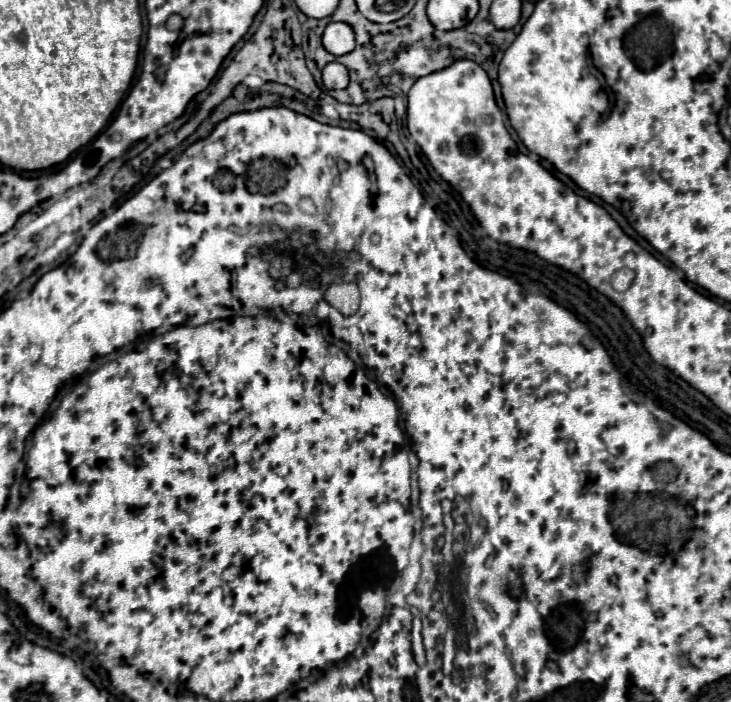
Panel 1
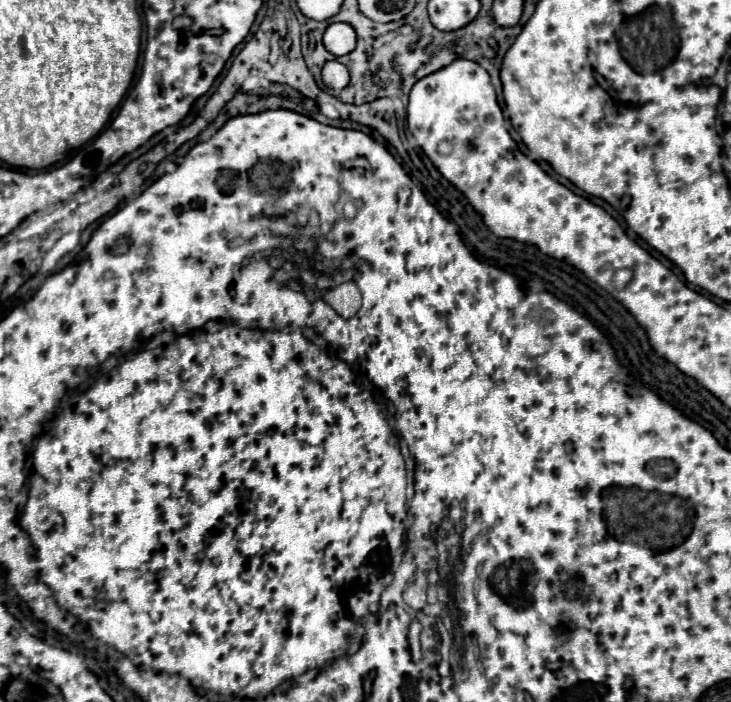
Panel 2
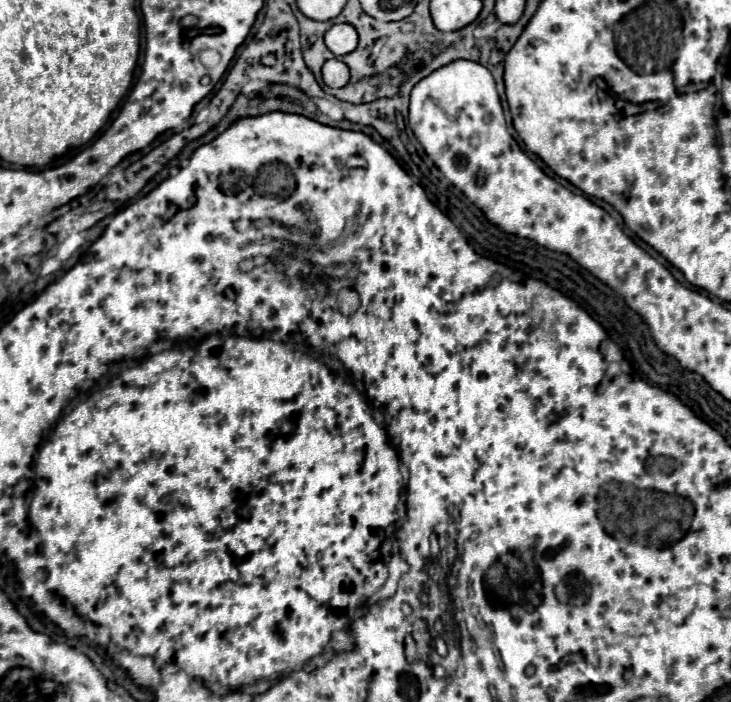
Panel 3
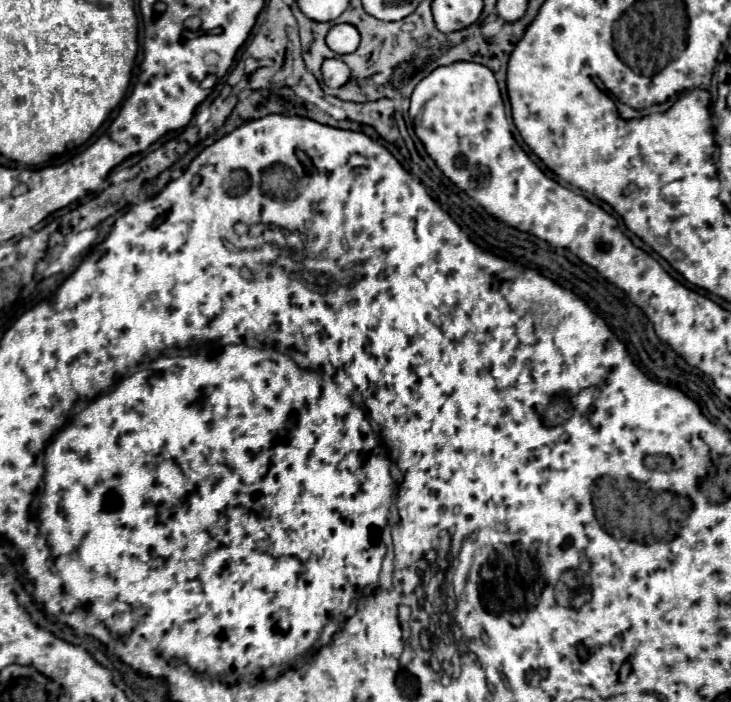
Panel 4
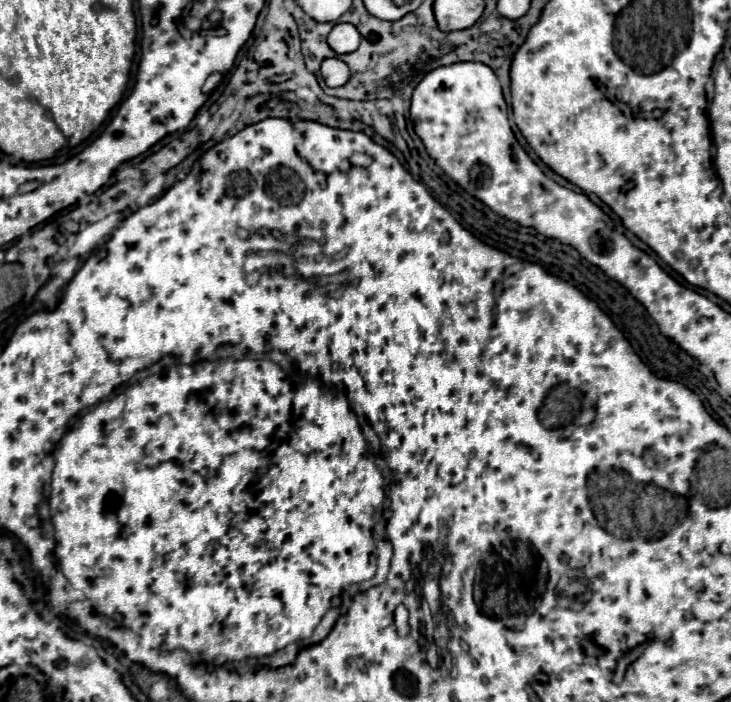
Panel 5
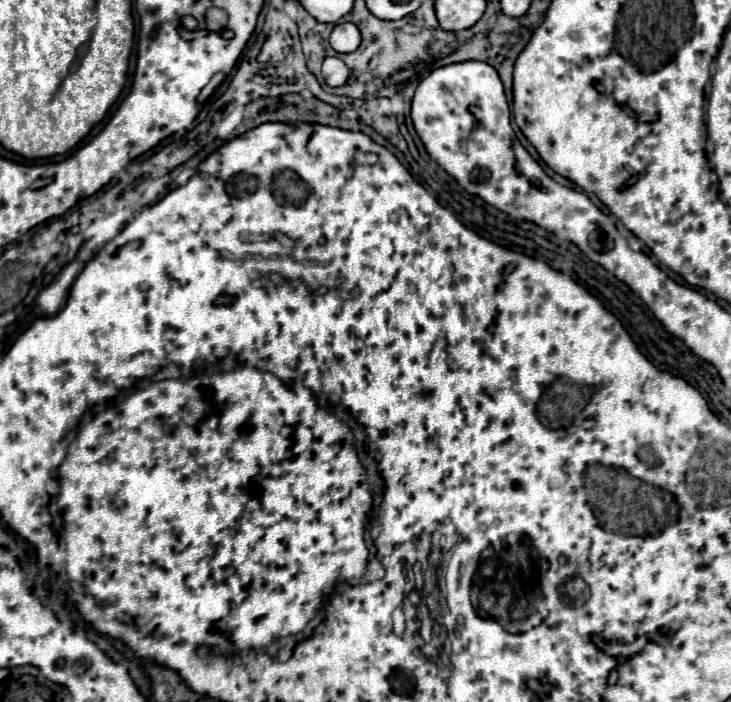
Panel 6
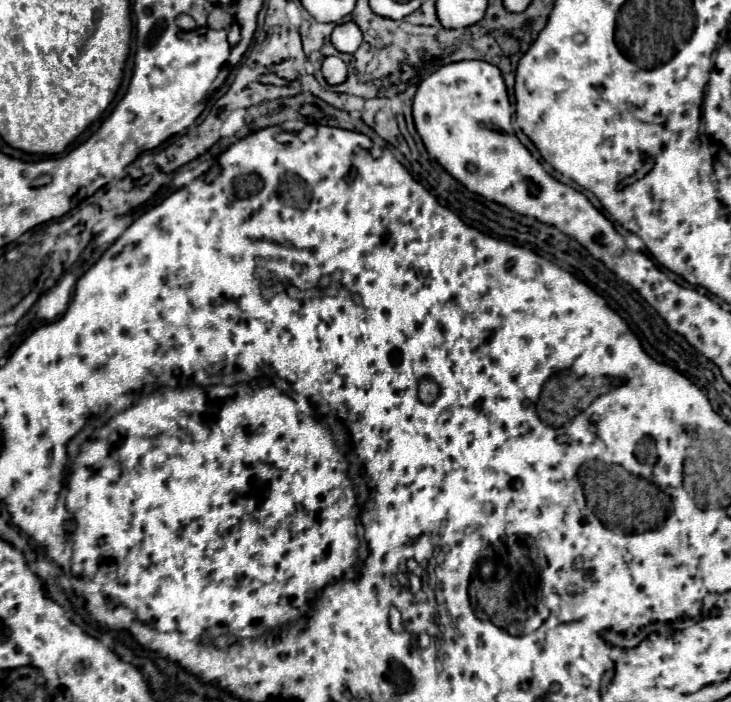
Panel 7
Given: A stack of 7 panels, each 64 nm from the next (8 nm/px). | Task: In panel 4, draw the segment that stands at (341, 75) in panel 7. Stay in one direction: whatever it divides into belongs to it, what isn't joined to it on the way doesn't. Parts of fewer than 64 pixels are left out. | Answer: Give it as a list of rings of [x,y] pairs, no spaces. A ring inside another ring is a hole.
[[[340,58],[324,60],[324,64],[322,64],[322,78],[324,78],[324,84],[328,88],[340,88],[340,86],[344,86],[348,82],[350,68]]]

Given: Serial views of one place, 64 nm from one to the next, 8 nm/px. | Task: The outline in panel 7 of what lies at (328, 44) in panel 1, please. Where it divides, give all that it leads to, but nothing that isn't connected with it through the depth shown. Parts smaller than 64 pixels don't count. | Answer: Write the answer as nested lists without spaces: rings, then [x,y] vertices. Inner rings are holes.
[[[354,22],[338,24],[332,32],[332,46],[338,52],[356,52],[362,44],[362,32]]]

